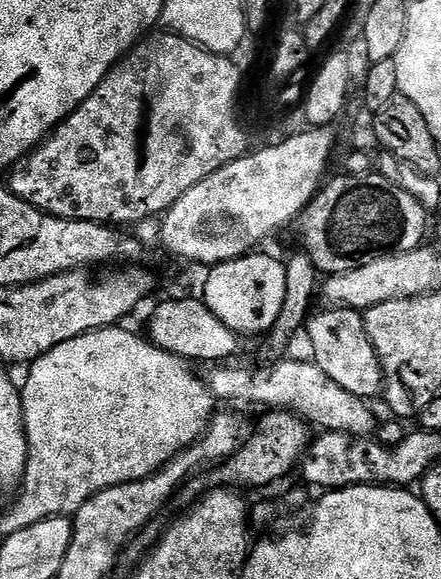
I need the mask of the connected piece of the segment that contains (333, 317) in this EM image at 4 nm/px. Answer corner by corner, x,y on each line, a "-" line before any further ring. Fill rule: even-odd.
328,306
327,311
314,312
306,322
305,335
311,345
313,362
322,369
327,377
333,377
337,385
355,394
357,398
371,401
383,389
383,370
379,358
369,341
369,333
365,329
365,321
360,312
350,307

